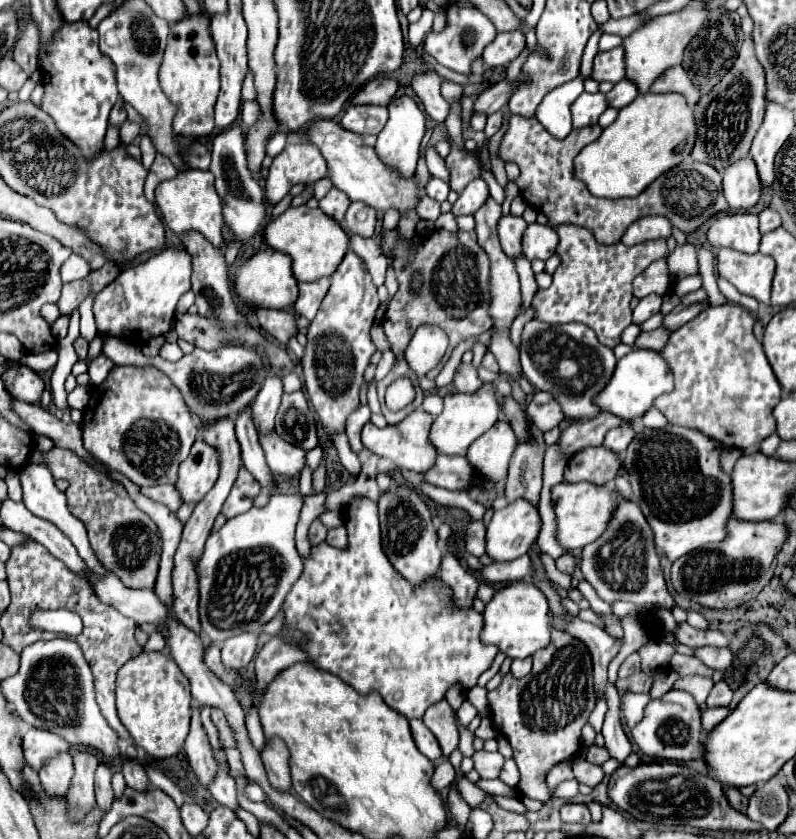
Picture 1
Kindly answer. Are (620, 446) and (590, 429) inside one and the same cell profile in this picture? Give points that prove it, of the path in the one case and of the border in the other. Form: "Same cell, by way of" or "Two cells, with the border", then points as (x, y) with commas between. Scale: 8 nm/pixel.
Two cells, with the border (603, 445), (605, 436), (607, 435), (607, 432), (609, 432), (609, 430), (612, 430), (613, 428), (623, 427), (624, 425), (633, 426)

